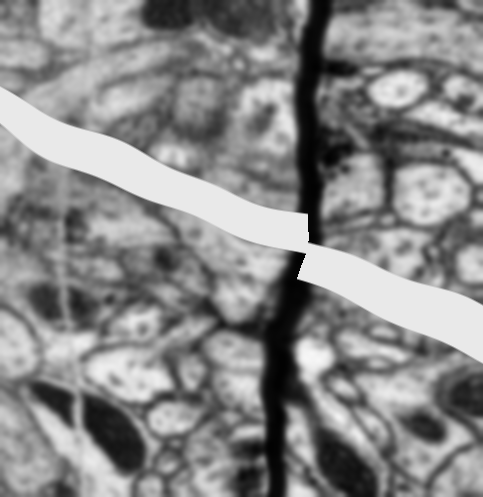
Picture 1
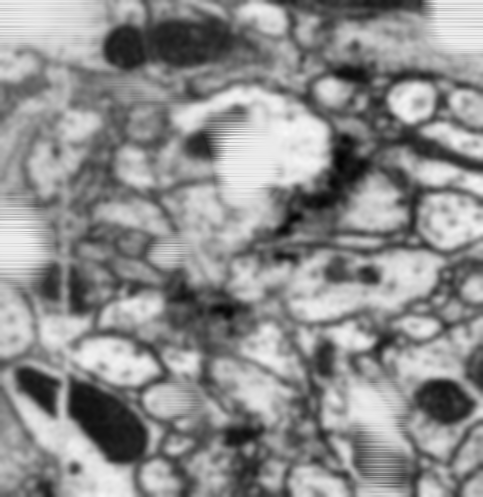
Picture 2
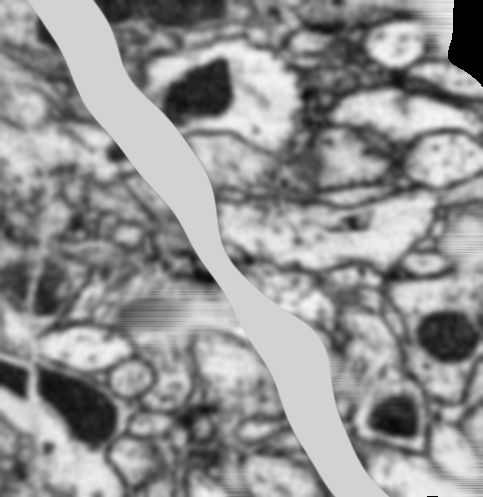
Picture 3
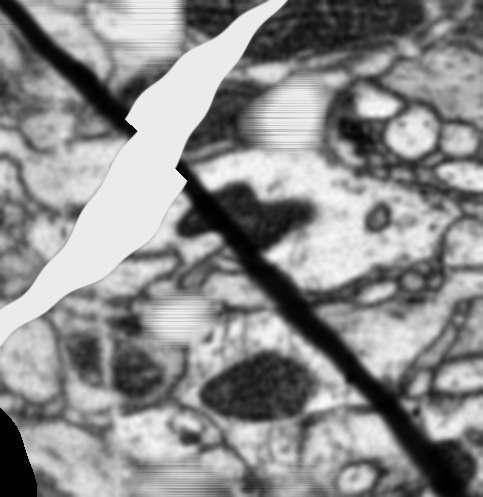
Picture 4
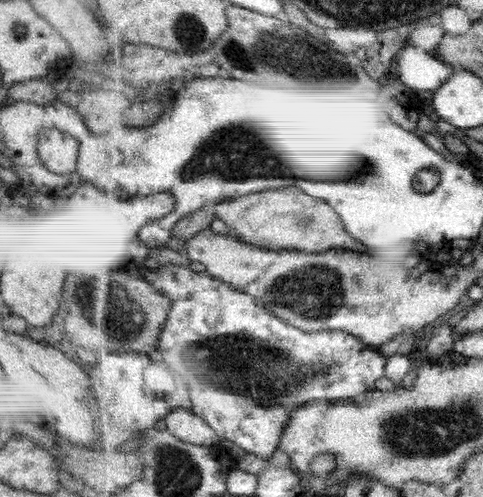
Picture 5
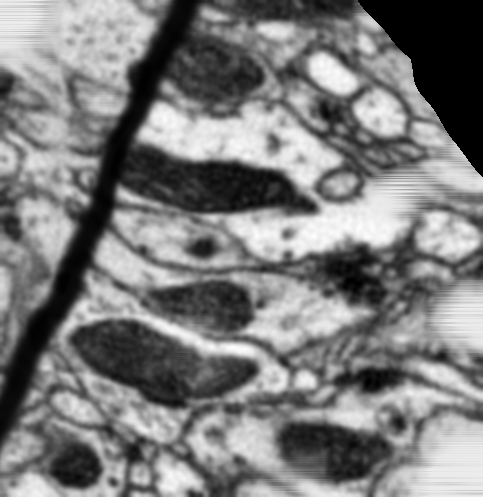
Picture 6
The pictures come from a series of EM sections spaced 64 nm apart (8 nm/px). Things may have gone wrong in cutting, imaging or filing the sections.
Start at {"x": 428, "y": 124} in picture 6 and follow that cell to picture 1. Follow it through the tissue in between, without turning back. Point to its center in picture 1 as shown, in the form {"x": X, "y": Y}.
{"x": 465, "y": 90}

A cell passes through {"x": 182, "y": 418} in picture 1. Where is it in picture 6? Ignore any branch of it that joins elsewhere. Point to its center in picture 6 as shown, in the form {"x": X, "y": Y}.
{"x": 70, "y": 405}

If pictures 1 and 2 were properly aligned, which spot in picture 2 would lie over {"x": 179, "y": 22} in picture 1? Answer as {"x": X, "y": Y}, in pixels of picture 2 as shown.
{"x": 130, "y": 60}

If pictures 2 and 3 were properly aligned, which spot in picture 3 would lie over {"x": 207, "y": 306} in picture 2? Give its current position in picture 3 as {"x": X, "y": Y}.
{"x": 183, "y": 272}

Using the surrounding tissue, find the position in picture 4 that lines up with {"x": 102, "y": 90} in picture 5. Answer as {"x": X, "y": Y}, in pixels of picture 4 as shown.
{"x": 41, "y": 109}

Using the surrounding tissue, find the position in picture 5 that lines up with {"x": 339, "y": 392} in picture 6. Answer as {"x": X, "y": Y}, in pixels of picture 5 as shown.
{"x": 426, "y": 373}

